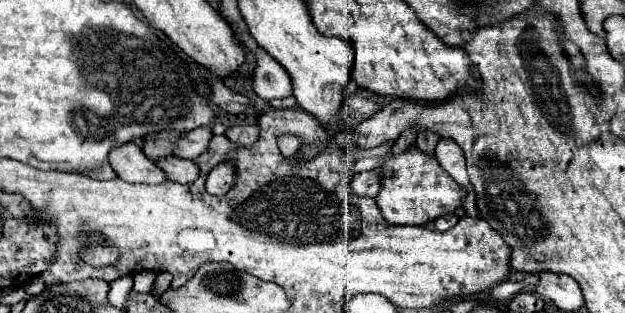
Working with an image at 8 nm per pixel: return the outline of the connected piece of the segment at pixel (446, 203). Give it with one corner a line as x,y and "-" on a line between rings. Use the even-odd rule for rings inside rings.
416,147
388,157
378,169
380,191
376,195
376,205
390,225
426,225
440,215
454,213
458,207
462,207
462,197
466,193
440,167
436,157
424,157

